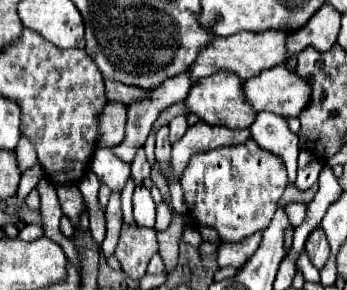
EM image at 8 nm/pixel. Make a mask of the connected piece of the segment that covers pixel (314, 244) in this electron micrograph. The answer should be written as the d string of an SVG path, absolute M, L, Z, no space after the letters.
M317 227L315 231L309 233L307 237L307 243L305 243L305 251L311 259L311 263L317 267L317 269L323 269L327 259L329 259L329 243L327 243L327 237L325 237L325 231L321 227Z

